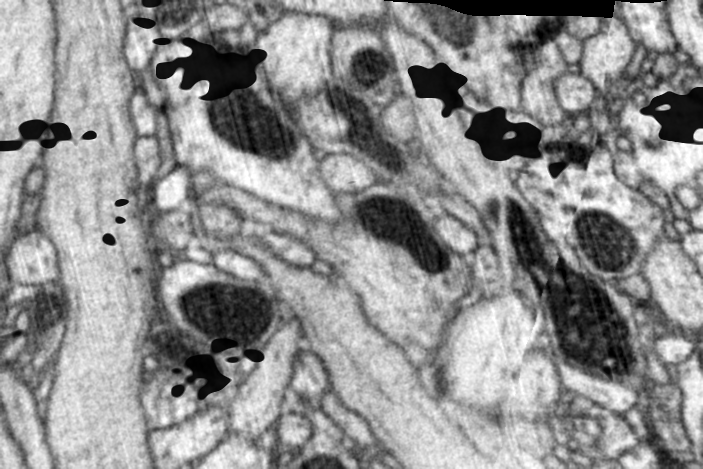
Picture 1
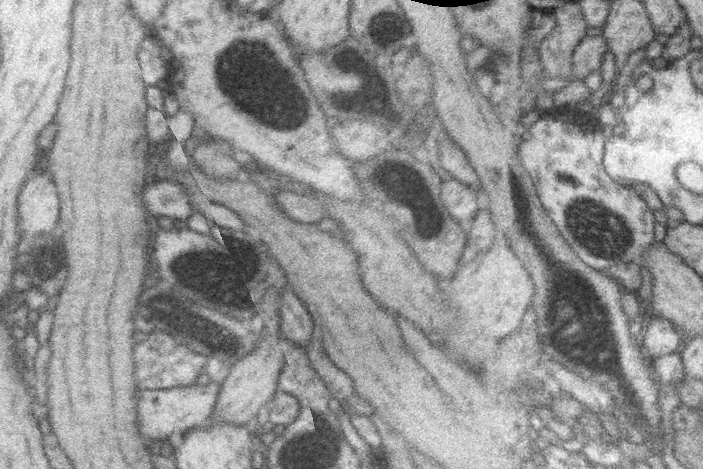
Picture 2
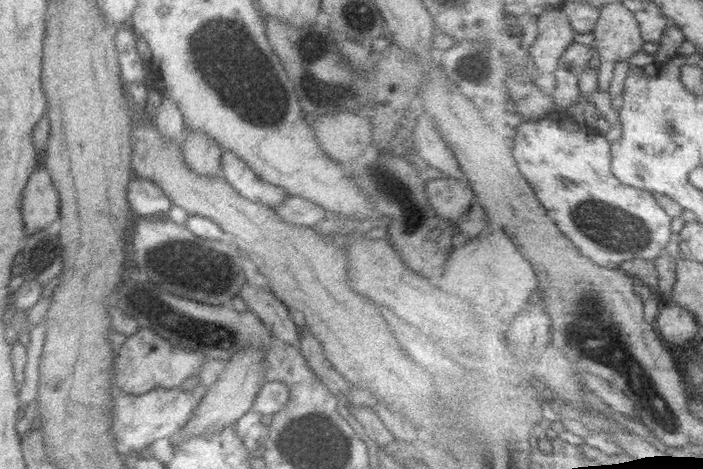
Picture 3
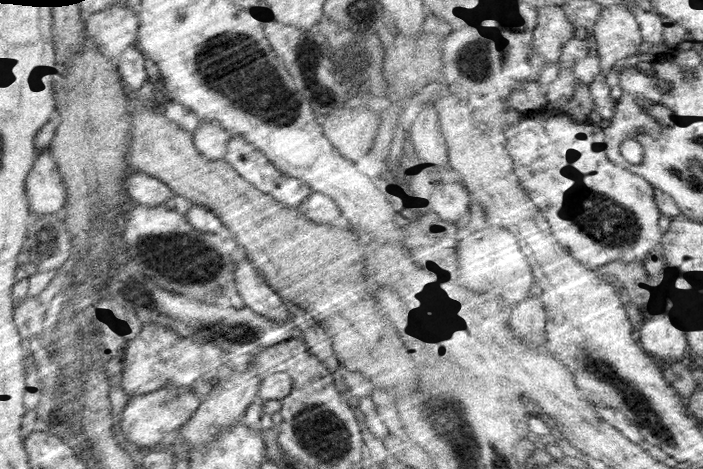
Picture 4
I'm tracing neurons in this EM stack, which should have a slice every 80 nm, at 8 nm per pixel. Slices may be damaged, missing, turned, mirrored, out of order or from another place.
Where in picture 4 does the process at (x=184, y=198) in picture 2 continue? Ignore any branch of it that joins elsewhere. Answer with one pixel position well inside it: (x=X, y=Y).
(x=146, y=190)

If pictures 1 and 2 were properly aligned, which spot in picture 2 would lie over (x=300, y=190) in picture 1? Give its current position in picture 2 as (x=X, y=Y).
(x=301, y=154)

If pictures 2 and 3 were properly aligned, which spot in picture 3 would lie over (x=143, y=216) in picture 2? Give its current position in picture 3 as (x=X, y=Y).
(x=133, y=214)

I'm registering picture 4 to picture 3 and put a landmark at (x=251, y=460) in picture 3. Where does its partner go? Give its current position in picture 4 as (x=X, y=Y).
(x=267, y=442)

